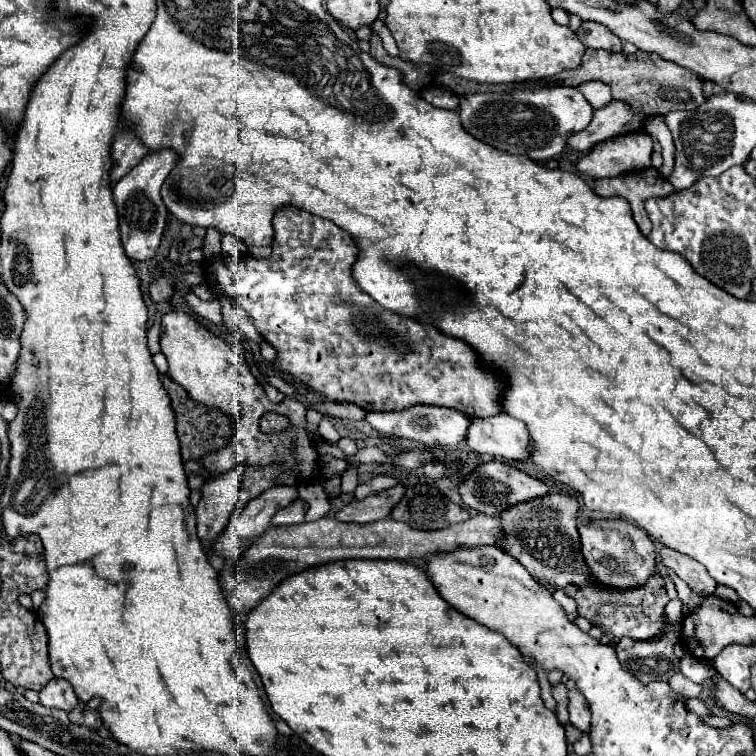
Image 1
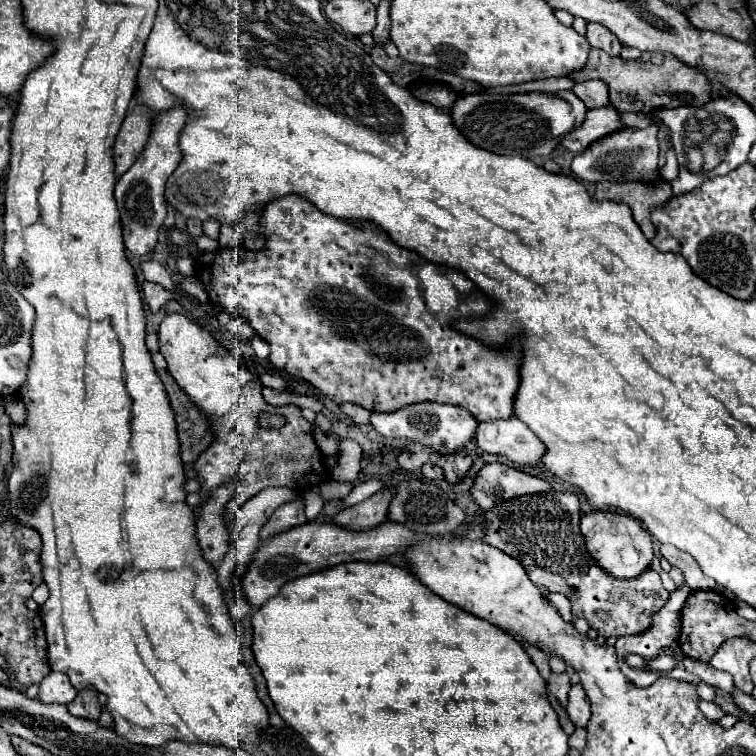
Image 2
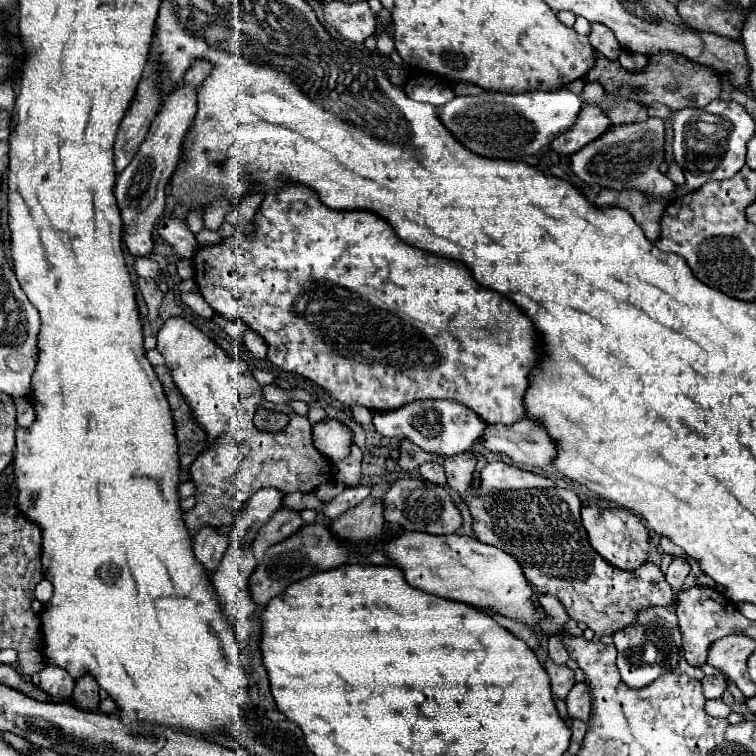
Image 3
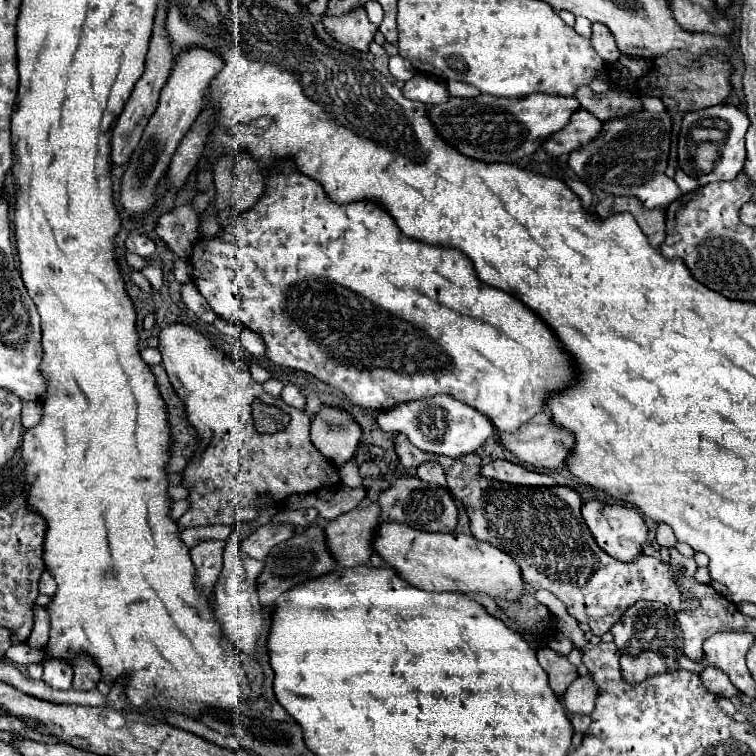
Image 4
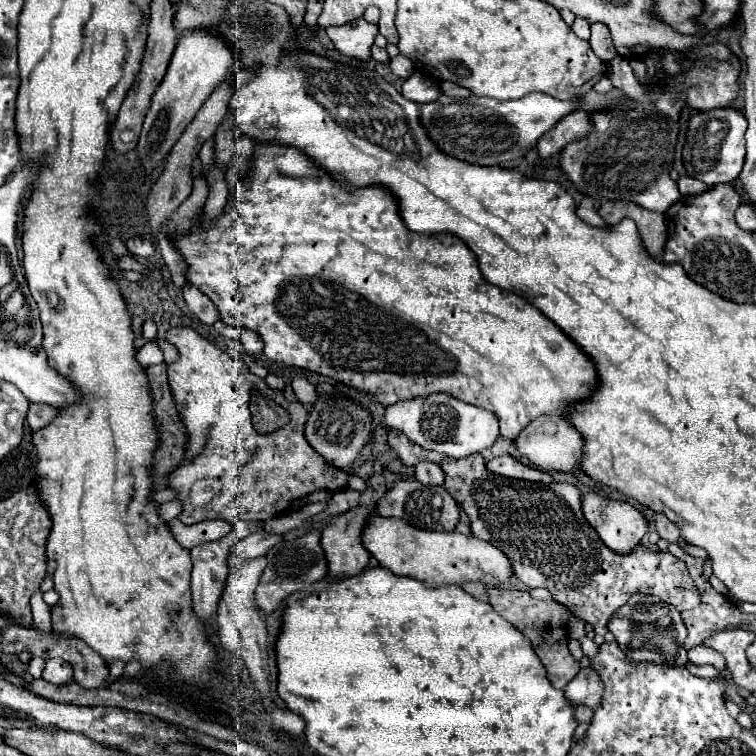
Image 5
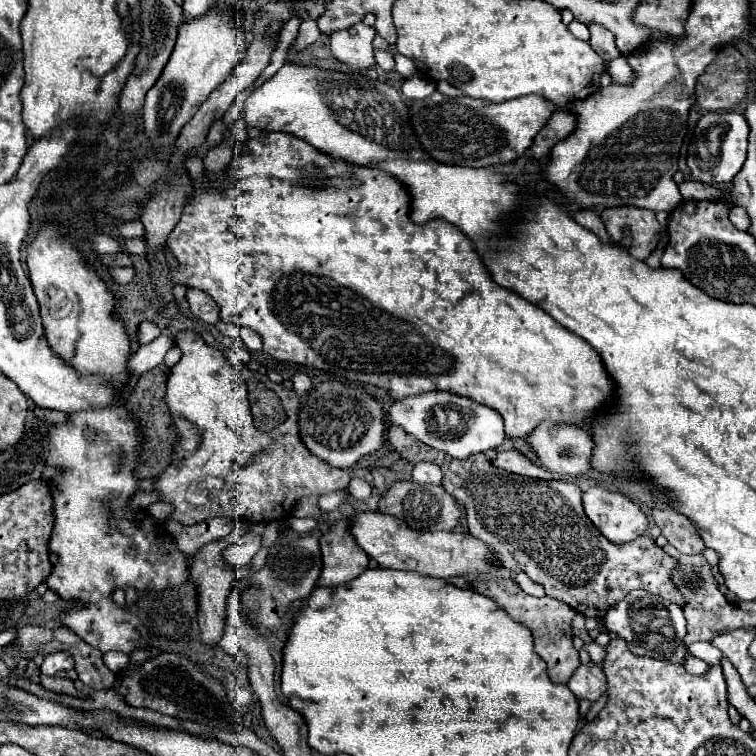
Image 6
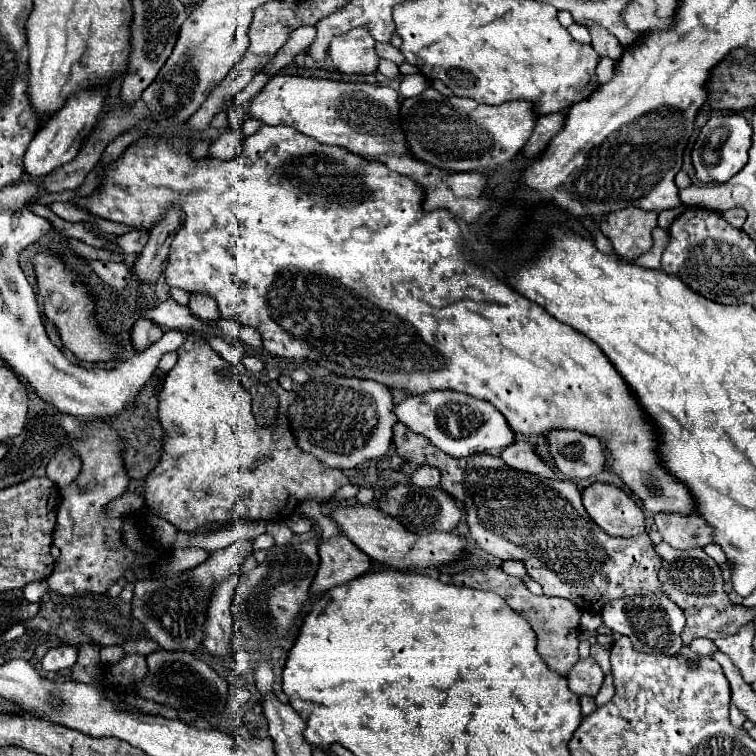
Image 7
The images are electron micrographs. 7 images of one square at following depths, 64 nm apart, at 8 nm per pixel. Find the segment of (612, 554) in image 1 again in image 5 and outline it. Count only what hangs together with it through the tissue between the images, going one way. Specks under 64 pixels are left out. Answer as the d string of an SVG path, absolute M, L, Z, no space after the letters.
M590 492L582 498L582 512L584 512L588 524L592 524L592 528L598 532L604 546L608 546L616 554L630 554L648 534L648 522L634 506L630 506L628 502L622 502L622 500L608 500L608 498L600 496L598 492Z

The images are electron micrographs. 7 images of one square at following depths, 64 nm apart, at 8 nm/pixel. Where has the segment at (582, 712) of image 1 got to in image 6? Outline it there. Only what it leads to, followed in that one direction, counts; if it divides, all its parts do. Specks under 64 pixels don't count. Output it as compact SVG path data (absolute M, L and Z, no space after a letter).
M588 662L582 664L576 674L570 678L568 688L574 692L574 696L578 700L588 700L588 702L596 702L604 692L606 692L606 678L604 672L600 670L600 666Z

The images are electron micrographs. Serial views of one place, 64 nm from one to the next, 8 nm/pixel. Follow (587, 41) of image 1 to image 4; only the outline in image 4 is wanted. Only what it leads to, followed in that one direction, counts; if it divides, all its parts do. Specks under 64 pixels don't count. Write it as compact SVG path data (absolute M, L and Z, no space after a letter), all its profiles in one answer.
M592 24L592 46L606 62L616 62L620 58L620 50L616 46L616 40L612 32L604 24Z

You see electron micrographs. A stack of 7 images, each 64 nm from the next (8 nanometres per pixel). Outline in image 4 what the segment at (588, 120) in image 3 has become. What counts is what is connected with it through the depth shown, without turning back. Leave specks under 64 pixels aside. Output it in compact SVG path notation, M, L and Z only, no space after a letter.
M580 108L576 110L576 114L572 114L572 122L566 126L566 130L560 130L560 134L552 134L552 138L544 142L544 150L552 156L570 154L572 150L588 144L602 130L602 124L602 120Z

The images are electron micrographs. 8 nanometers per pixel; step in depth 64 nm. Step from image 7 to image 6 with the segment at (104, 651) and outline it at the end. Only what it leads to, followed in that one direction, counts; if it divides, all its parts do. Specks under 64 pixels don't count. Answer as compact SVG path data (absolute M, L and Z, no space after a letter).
M112 651L104 654L103 660L106 666L108 666L112 672L119 674L123 671L125 665L129 662L130 657L129 655L119 651Z

